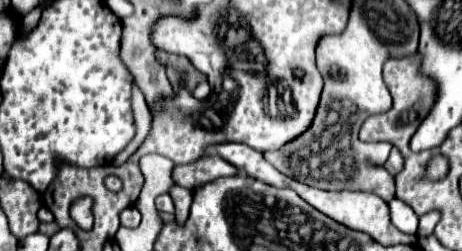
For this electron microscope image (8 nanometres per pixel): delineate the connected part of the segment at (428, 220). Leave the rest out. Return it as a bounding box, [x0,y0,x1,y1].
[418,211,440,235]

